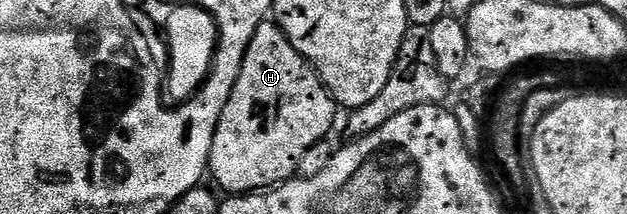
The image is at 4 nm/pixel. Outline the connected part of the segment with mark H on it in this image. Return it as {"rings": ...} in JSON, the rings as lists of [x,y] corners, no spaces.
{"rings":[[[274,20],[260,22],[257,32],[253,32],[237,80],[222,107],[221,120],[213,136],[209,174],[215,177],[221,189],[227,190],[223,192],[231,196],[263,192],[296,177],[301,156],[332,133],[330,130],[335,126],[337,111],[337,103],[318,72],[309,65],[305,56],[301,56],[301,52],[297,52],[297,48],[293,48],[293,44],[289,44],[285,32],[281,32]]]}

